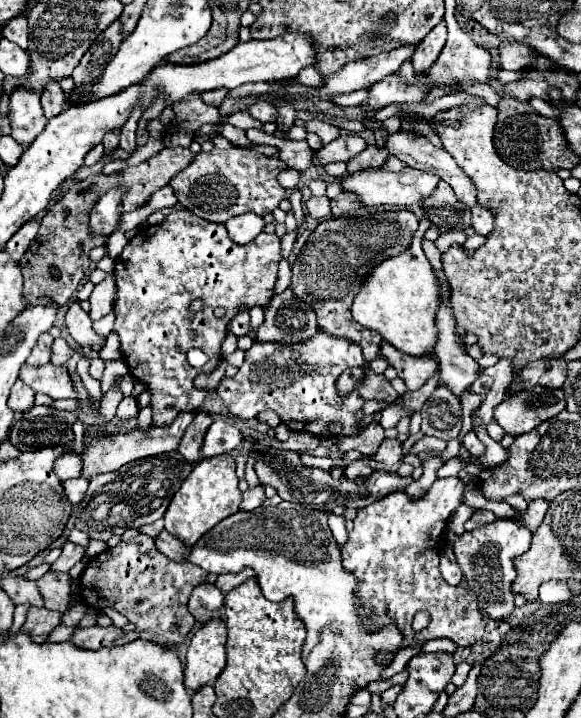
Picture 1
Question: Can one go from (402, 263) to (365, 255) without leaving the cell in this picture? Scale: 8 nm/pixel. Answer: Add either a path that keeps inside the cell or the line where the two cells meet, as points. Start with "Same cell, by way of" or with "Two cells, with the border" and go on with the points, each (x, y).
Two cells, with the border (356, 294), (363, 283), (366, 273), (371, 272), (373, 268), (376, 268), (376, 265), (379, 265), (388, 257), (400, 254), (412, 244), (418, 227)

